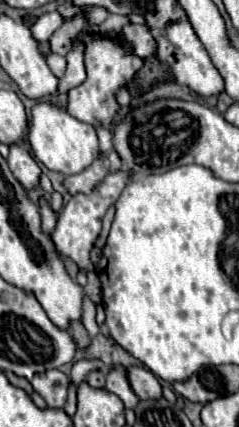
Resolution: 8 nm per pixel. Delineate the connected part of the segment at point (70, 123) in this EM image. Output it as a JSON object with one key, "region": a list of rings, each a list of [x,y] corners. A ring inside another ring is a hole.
{"region":[[[37,102],[31,108],[31,124],[29,124],[27,140],[31,144],[35,158],[41,164],[45,164],[49,170],[61,174],[77,174],[99,156],[99,142],[95,128],[87,122],[73,118],[65,108],[53,102]]]}

